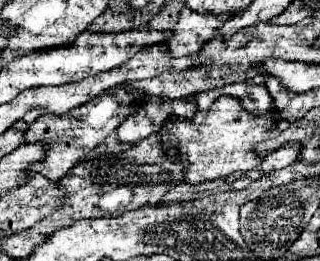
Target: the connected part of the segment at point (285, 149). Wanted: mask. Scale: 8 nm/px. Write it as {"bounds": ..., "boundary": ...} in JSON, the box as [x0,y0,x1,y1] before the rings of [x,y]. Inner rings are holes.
{"bounds":[229,142,301,190],"boundary":[[[291,142],[291,144],[281,146],[279,150],[267,154],[267,156],[263,158],[263,162],[261,162],[259,168],[243,174],[243,178],[233,180],[233,182],[229,184],[231,190],[243,190],[243,188],[245,188],[249,182],[253,182],[255,178],[259,178],[259,176],[263,176],[263,174],[267,174],[267,172],[271,172],[271,170],[285,168],[285,166],[293,164],[293,162],[299,158],[299,152],[301,152],[301,142]]]}

